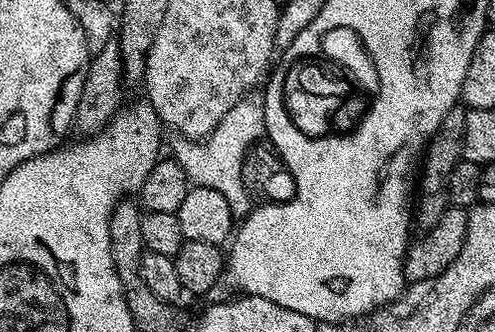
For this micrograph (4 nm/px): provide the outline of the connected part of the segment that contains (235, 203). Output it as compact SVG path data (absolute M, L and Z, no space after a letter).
M250 95L235 103L227 115L215 127L215 131L204 139L174 136L172 160L183 167L190 182L196 187L211 187L211 191L219 191L223 199L227 199L227 207L231 207L234 218L244 219L251 212L251 195L243 183L243 159L253 145L265 137L265 106L256 96Z

